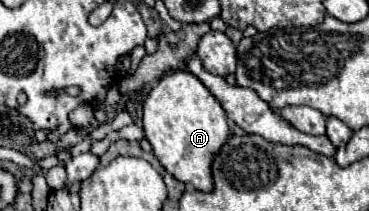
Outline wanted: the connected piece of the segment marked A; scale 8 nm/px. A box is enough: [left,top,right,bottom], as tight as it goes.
[143,69,229,191]

